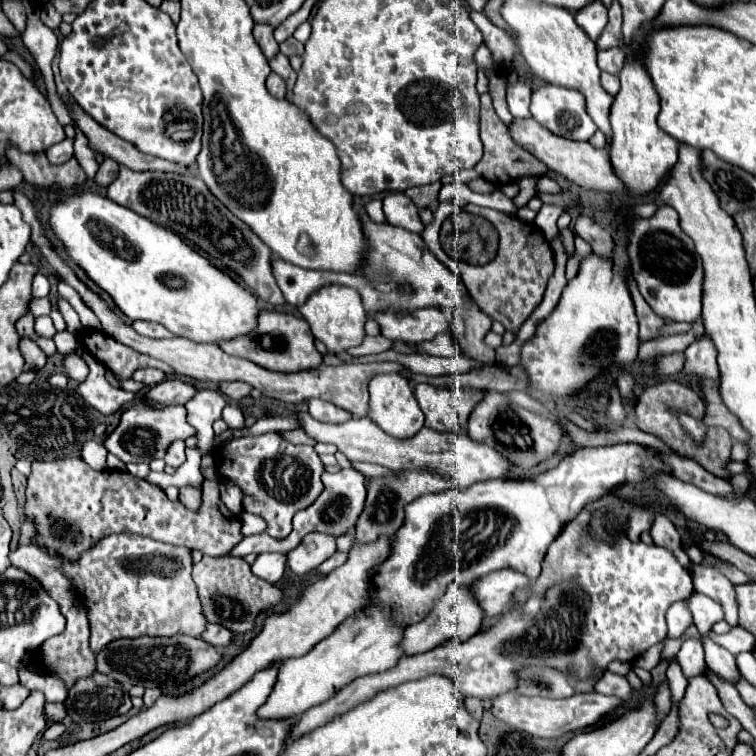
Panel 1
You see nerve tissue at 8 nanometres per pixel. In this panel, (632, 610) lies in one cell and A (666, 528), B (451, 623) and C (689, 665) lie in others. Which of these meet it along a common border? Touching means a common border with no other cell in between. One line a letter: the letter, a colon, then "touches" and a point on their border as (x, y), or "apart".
A: touches (673, 552)
B: touches (440, 644)
C: apart

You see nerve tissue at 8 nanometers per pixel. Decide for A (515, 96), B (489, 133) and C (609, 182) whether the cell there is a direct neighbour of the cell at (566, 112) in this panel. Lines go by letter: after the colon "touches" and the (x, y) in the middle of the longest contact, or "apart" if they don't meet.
A: touches (529, 101)
B: apart
C: touches (555, 133)

